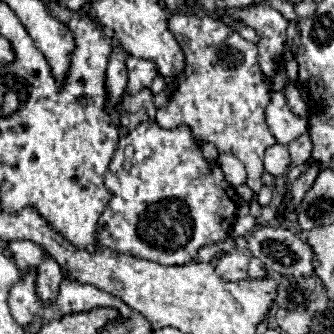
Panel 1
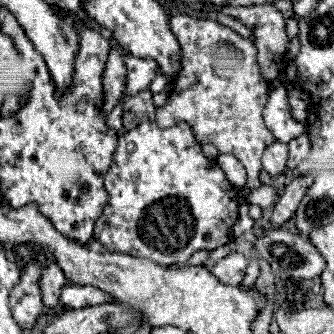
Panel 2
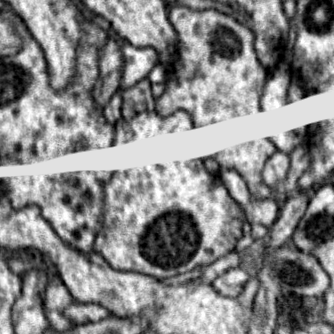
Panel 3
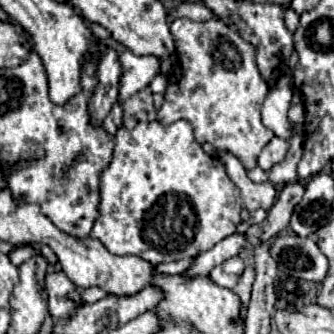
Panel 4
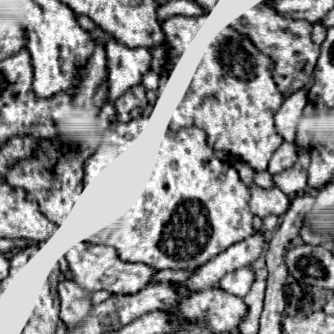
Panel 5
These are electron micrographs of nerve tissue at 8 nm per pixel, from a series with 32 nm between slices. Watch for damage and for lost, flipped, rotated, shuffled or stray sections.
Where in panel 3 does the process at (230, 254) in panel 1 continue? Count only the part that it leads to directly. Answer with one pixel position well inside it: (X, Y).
(231, 284)

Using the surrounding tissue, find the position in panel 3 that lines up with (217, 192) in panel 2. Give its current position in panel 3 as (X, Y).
(219, 210)

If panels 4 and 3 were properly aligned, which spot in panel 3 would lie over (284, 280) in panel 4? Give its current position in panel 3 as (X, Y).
(286, 296)

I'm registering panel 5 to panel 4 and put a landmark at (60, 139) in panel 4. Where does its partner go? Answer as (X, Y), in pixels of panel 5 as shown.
(45, 130)

